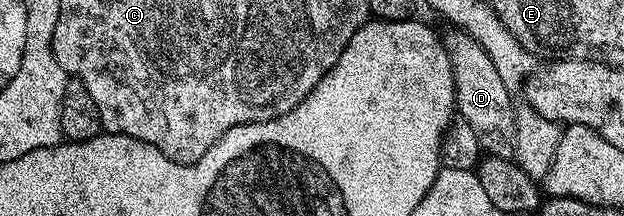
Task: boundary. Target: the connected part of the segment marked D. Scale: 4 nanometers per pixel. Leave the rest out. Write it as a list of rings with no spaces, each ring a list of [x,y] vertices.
[[[457,28],[450,29],[450,34],[444,35],[443,41],[445,51],[451,60],[451,72],[453,73],[453,83],[456,90],[456,113],[460,119],[463,119],[473,129],[475,137],[478,140],[480,149],[490,156],[499,156],[510,159],[513,155],[514,132],[516,107],[513,106],[511,98],[512,93],[503,84],[499,74],[495,69],[495,64],[491,58],[483,51],[482,46],[474,40],[470,34]]]

